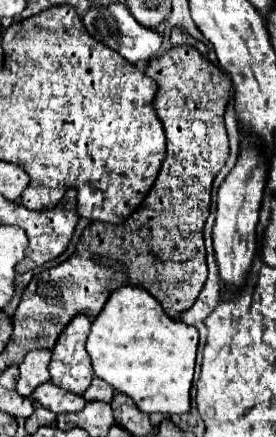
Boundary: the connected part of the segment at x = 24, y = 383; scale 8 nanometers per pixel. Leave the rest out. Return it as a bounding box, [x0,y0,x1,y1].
[16,350,50,396]

